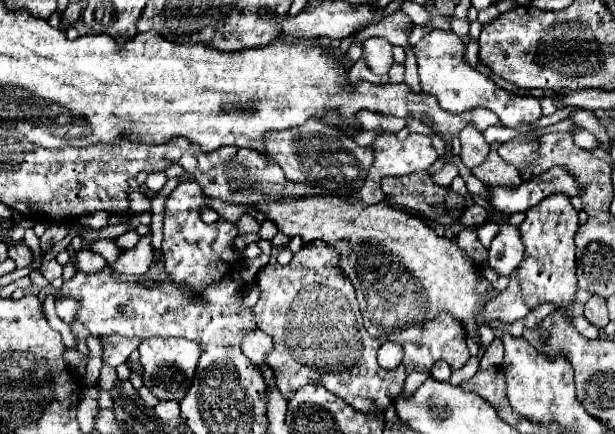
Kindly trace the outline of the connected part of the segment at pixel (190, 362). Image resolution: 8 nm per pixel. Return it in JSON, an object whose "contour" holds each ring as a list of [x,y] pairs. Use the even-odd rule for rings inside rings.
{"contour":[[[150,337],[142,339],[140,347],[140,363],[144,355],[144,385],[160,399],[160,401],[182,401],[186,395],[192,379],[194,379],[194,369],[200,357],[198,345],[188,339],[176,339],[176,337]],[[168,367],[168,369],[162,369]]]}

